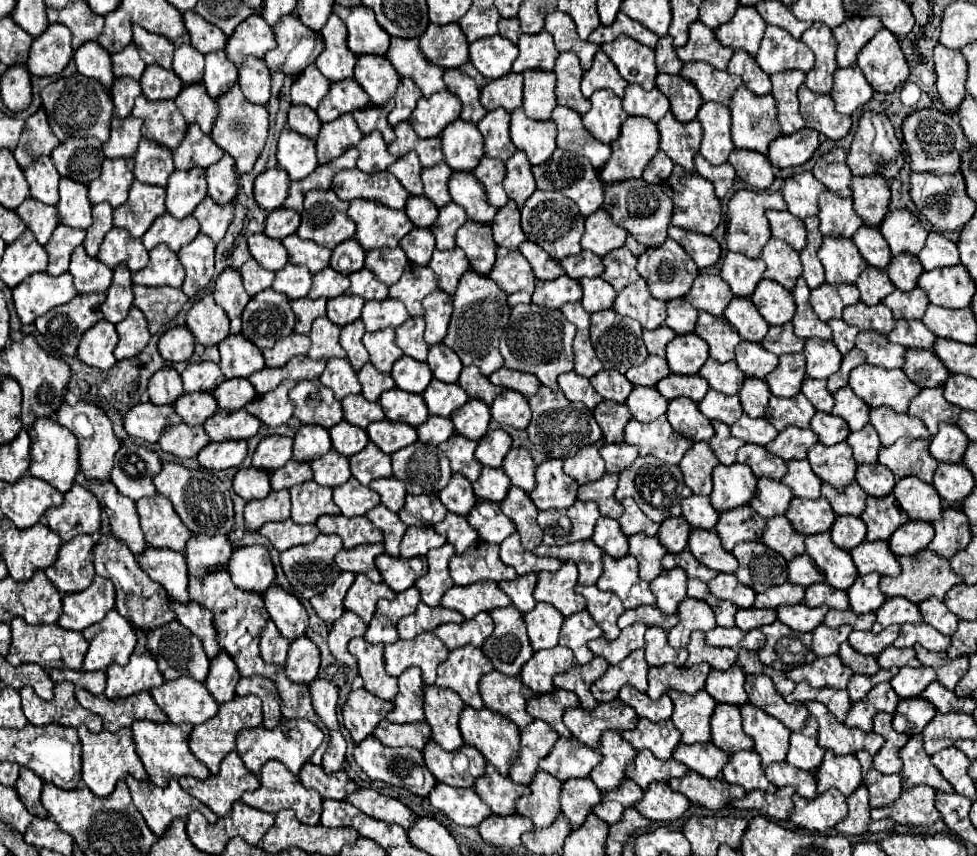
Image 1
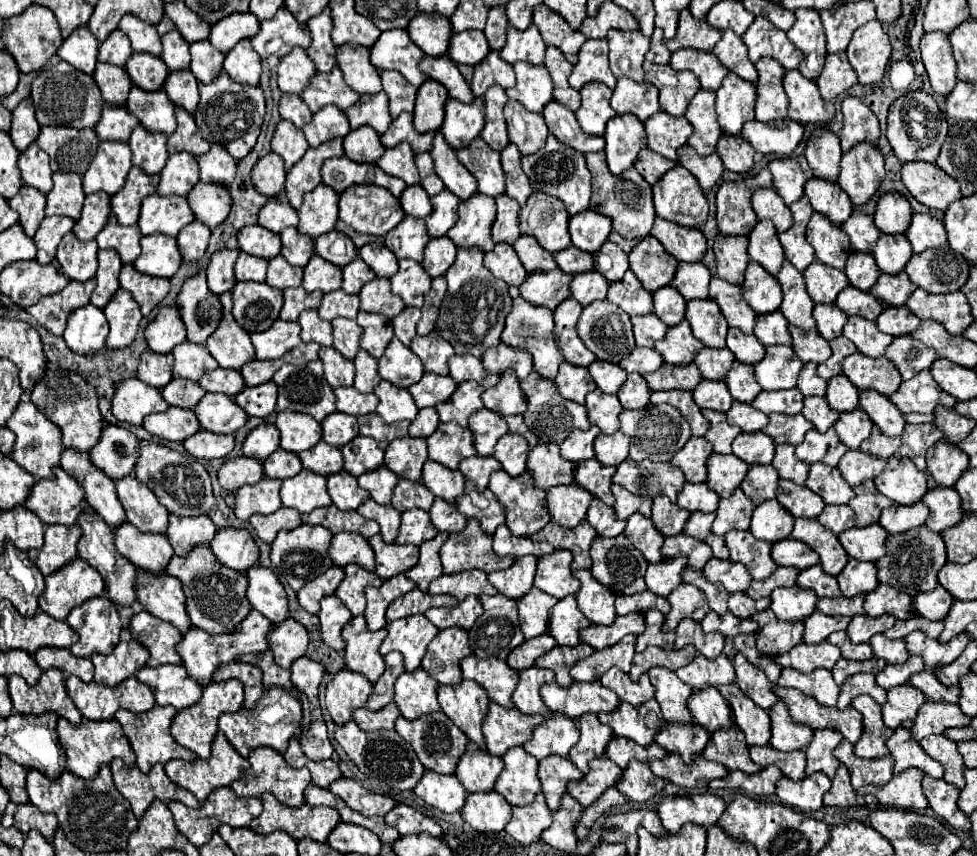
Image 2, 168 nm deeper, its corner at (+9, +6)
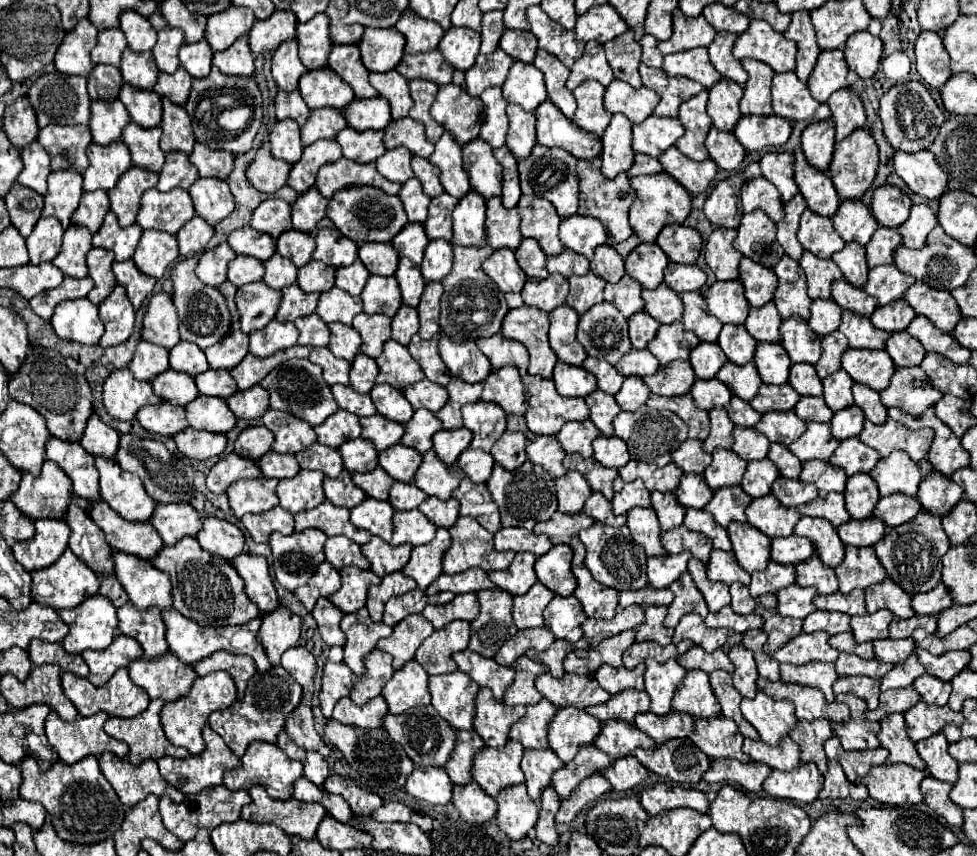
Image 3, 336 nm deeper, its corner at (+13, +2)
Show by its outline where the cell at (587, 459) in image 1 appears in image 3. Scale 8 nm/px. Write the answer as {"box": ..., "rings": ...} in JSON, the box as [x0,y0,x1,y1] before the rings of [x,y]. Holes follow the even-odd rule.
{"box":[558,419,600,457],"rings":[[[590,419],[568,421],[558,433],[558,441],[566,453],[576,451],[582,457],[592,457],[592,441],[596,435],[600,435],[600,431],[596,429],[596,425]]]}

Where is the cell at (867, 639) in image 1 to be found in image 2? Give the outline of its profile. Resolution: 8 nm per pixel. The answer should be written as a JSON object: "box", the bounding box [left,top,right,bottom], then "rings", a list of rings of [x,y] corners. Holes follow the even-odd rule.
{"box":[846,615,896,643],"rings":[[[860,615],[856,619],[850,621],[846,633],[854,643],[868,643],[872,635],[876,633],[884,633],[886,629],[890,629],[896,623],[896,617],[892,615],[884,615],[884,617],[868,617],[868,615]]]}

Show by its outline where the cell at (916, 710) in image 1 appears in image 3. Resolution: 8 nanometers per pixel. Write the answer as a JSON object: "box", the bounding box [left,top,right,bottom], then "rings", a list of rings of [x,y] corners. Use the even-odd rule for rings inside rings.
{"box":[866,687,920,721],"rings":[[[914,687],[908,689],[896,689],[896,691],[884,691],[880,695],[880,705],[874,711],[866,711],[868,721],[880,721],[886,715],[892,713],[906,713],[910,707],[914,707],[920,701],[920,695]]]}

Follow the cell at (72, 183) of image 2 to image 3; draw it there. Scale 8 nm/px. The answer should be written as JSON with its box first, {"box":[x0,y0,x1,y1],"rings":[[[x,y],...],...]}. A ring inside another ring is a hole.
{"box":[42,169,82,229],"rings":[[[76,169],[54,171],[48,177],[48,193],[44,195],[42,217],[56,217],[66,229],[82,193],[82,175]]]}

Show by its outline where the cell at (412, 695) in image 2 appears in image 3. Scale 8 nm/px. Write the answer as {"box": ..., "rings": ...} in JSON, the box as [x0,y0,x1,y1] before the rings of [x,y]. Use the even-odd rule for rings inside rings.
{"box":[382,659,430,715],"rings":[[[410,659],[400,671],[394,671],[392,679],[382,689],[382,697],[394,715],[418,705],[430,705],[426,671],[414,659]]]}

